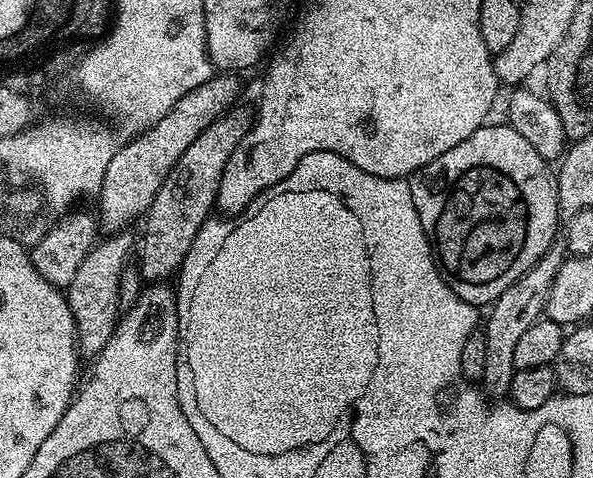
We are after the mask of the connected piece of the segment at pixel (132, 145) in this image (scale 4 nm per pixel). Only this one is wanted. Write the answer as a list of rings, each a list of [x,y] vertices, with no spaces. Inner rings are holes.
[[[229,71],[215,75],[207,83],[195,87],[175,107],[167,111],[148,129],[136,134],[126,143],[118,144],[115,155],[111,155],[111,163],[107,163],[107,175],[103,175],[101,192],[96,194],[95,213],[99,225],[106,234],[112,235],[130,228],[133,220],[144,218],[151,207],[155,195],[159,195],[159,187],[163,187],[163,179],[179,163],[183,151],[195,143],[198,135],[211,123],[221,120],[230,109],[238,104],[237,96],[241,93],[241,85],[234,74]]]

